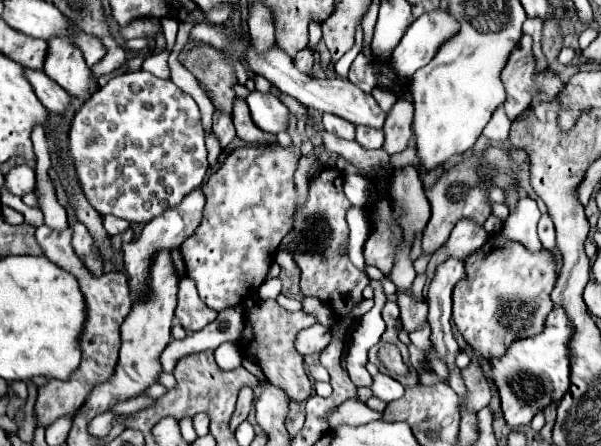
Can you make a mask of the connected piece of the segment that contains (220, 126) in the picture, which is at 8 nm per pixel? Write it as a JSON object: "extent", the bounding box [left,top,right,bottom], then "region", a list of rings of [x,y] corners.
{"extent":[213,110,235,148],"region":[[[215,110],[215,114],[213,114],[213,130],[215,130],[217,138],[221,140],[221,146],[223,148],[227,144],[231,144],[233,138],[235,138],[235,126],[231,122],[231,114],[225,114],[221,110]]]}

